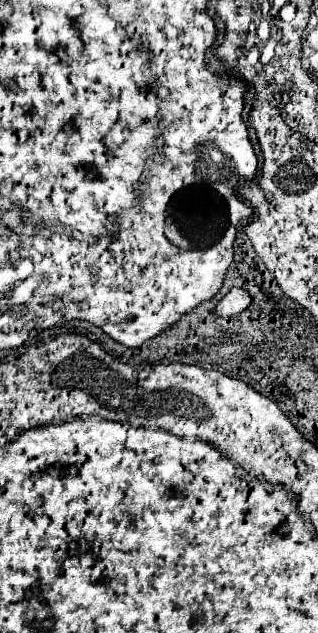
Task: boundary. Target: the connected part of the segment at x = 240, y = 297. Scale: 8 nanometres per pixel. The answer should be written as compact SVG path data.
M233 288L215 308L215 312L219 316L235 316L239 312L243 312L247 306L251 304L251 296L247 290L243 288Z

